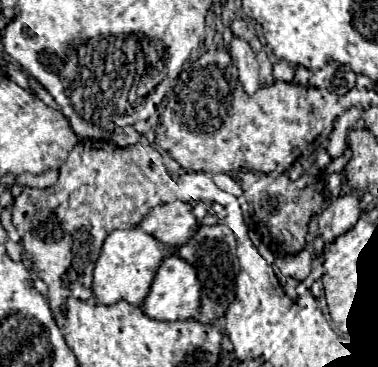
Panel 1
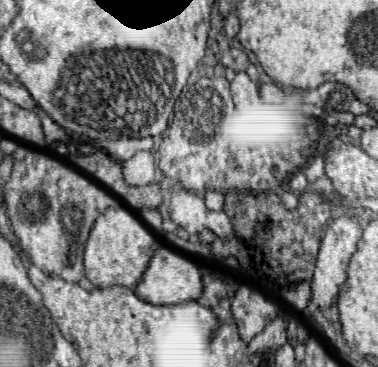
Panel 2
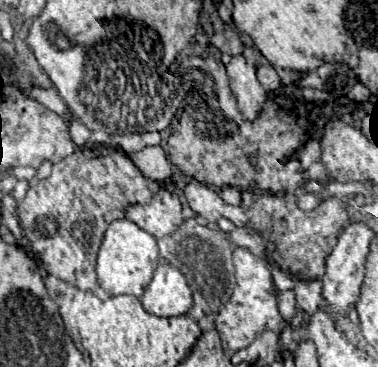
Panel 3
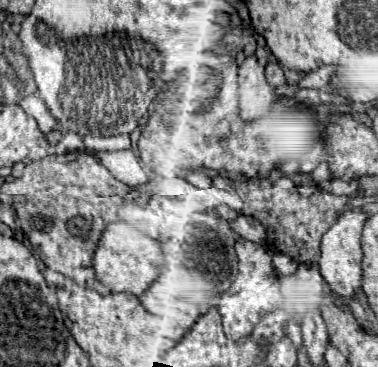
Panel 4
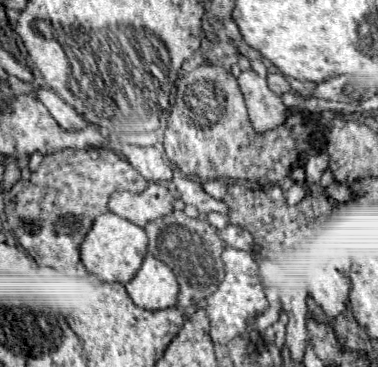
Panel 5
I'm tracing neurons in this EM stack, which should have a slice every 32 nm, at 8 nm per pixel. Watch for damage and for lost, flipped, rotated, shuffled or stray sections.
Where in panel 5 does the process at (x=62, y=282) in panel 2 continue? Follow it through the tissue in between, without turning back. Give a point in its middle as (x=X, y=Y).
(x=119, y=343)

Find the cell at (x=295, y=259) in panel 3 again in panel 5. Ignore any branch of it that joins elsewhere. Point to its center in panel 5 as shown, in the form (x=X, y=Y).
(x=283, y=235)

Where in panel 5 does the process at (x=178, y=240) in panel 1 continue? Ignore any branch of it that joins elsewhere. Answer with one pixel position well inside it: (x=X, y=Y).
(x=154, y=204)

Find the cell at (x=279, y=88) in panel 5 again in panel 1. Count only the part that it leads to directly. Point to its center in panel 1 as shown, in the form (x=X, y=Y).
(x=281, y=72)

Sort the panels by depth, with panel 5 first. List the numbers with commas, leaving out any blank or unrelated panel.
5, 4, 3, 2, 1

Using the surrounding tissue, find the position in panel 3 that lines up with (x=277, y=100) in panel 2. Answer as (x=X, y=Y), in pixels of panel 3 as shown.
(x=277, y=83)

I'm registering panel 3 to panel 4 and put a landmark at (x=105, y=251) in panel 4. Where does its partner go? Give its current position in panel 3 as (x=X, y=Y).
(x=105, y=253)

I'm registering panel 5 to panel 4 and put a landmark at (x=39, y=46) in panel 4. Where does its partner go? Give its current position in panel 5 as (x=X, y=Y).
(x=34, y=40)

